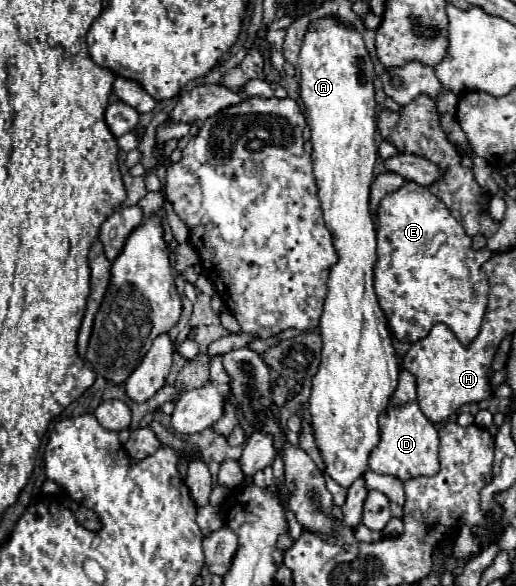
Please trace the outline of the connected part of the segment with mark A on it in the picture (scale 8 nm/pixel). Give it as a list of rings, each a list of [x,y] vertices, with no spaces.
[[[319,18],[309,24],[303,36],[299,52],[301,84],[299,94],[307,112],[307,124],[311,128],[311,160],[313,176],[319,188],[319,202],[323,210],[325,224],[333,236],[333,246],[337,250],[337,264],[331,266],[327,280],[327,298],[321,314],[321,338],[323,338],[323,358],[319,372],[313,376],[313,390],[309,396],[309,412],[313,416],[315,444],[327,464],[327,474],[343,488],[349,488],[367,470],[367,460],[371,450],[379,442],[377,418],[387,410],[389,398],[397,386],[399,362],[391,342],[385,314],[377,302],[373,290],[373,268],[375,268],[375,226],[369,212],[369,186],[373,182],[373,168],[377,160],[375,146],[375,70],[373,60],[365,48],[359,30],[351,24],[343,24],[337,18]]]

